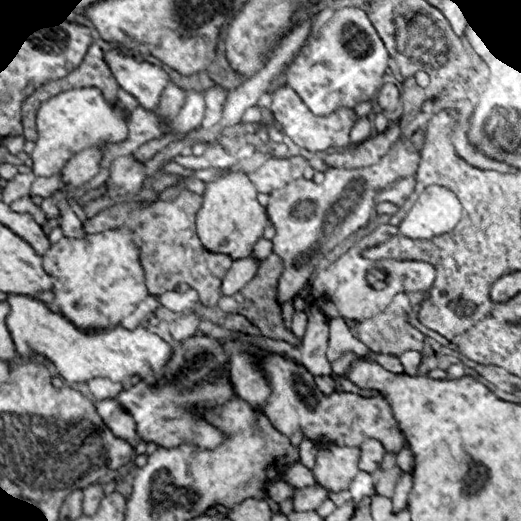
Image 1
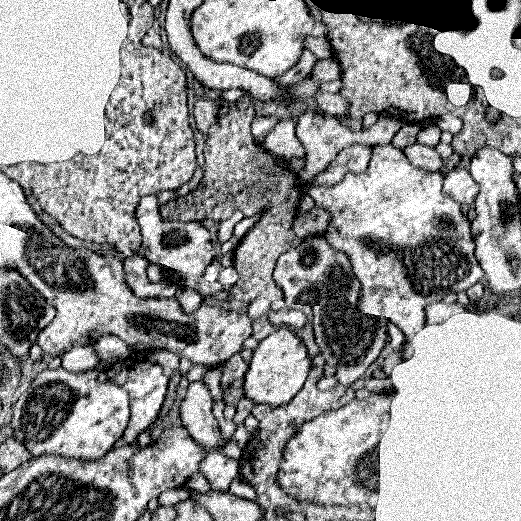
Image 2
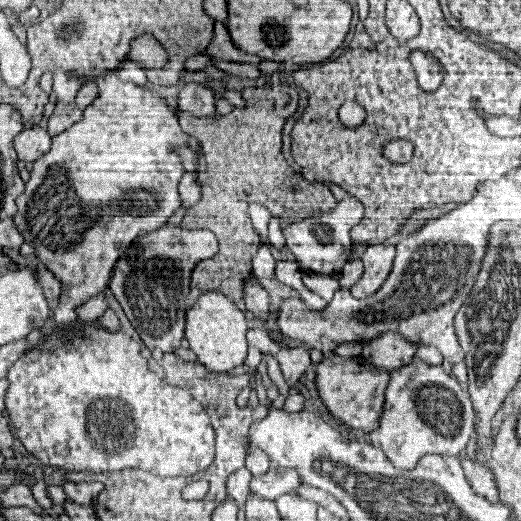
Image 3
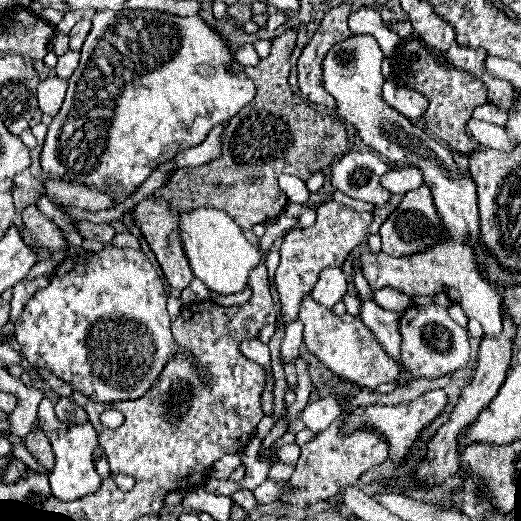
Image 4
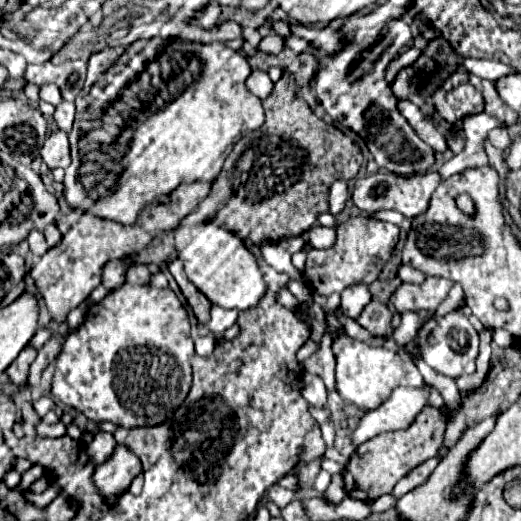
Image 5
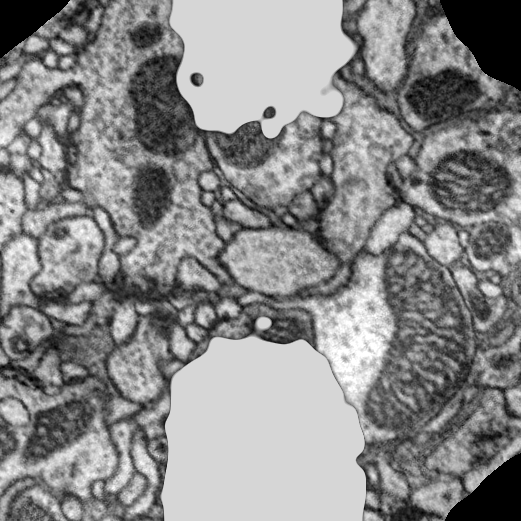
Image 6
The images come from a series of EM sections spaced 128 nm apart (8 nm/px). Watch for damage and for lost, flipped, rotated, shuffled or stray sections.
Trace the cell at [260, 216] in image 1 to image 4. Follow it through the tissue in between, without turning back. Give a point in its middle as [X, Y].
[219, 255]

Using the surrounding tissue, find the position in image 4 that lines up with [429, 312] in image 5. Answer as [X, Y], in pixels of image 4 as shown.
[407, 297]

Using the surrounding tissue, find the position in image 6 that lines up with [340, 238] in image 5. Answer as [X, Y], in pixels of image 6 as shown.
[171, 350]

